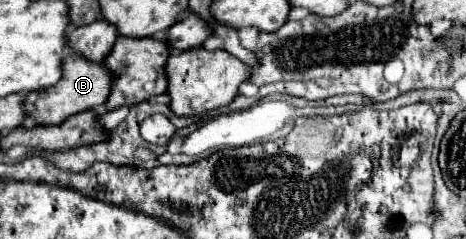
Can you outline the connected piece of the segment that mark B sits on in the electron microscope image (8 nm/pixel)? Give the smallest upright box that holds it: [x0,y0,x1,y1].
[25,51,113,125]

